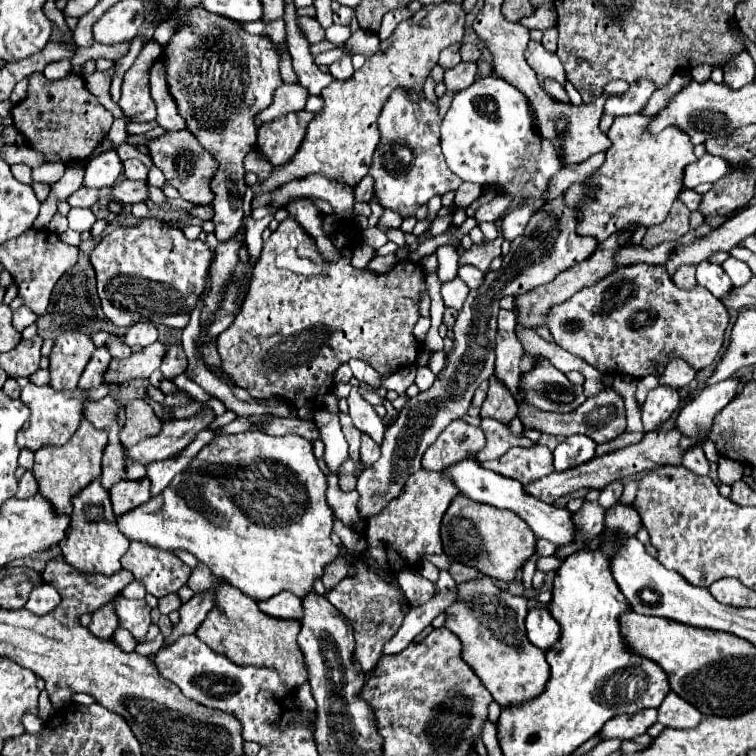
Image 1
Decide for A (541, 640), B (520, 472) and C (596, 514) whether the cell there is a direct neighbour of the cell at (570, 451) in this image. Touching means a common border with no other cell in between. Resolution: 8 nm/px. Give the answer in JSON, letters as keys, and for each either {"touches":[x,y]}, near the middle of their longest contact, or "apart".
{"A":"apart","B":{"touches":[552,461]},"C":"apart"}

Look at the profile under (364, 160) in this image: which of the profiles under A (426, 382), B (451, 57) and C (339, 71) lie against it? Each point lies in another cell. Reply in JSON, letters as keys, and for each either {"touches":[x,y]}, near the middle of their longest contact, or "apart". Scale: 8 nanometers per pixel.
{"A":"apart","B":{"touches":[444,49]},"C":{"touches":[345,79]}}

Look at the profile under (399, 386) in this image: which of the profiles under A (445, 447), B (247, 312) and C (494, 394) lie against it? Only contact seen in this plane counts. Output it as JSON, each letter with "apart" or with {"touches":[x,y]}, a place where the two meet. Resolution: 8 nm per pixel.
{"A":"apart","B":{"touches":[399,369]},"C":"apart"}

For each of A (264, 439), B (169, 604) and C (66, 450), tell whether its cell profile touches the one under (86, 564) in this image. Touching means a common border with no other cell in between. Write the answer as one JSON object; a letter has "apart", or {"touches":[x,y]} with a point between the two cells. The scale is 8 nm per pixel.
{"A":{"touches":[121,531]},"B":"apart","C":{"touches":[78,494]}}

